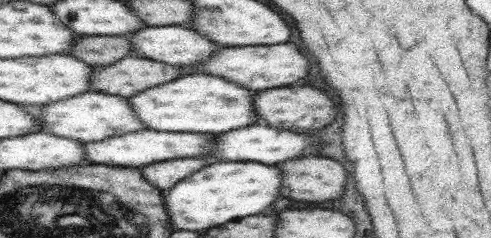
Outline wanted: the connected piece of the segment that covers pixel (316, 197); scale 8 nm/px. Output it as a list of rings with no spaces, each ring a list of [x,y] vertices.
[[[307,154],[299,158],[291,158],[277,165],[283,173],[283,183],[279,196],[296,202],[319,203],[319,201],[339,200],[343,196],[346,183],[344,169],[333,161],[320,155]]]

